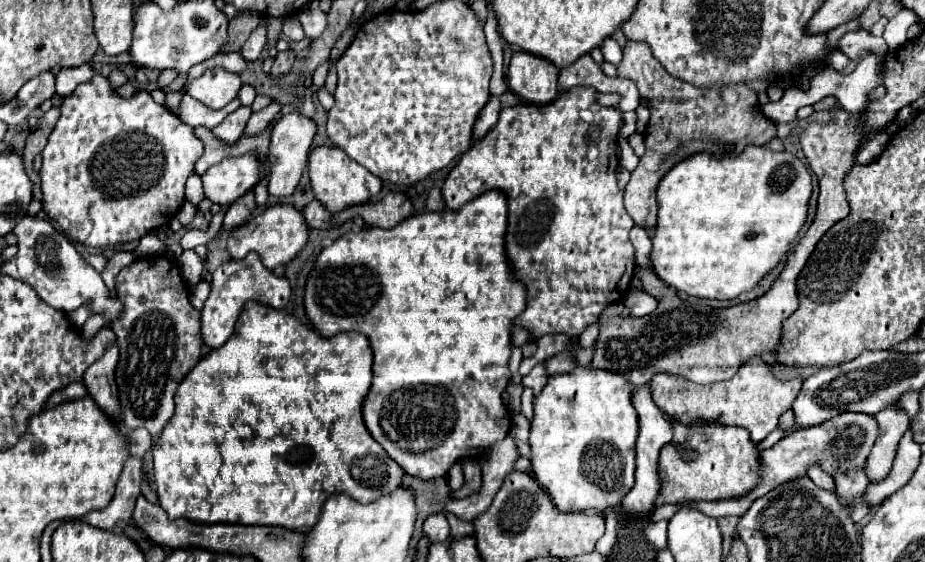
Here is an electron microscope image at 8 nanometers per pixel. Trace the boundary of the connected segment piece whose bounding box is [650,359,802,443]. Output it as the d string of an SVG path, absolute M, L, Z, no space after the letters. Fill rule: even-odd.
M746 361L738 373L720 383L710 383L710 385L696 385L680 375L668 375L668 373L656 373L650 381L652 385L652 395L656 405L666 411L666 415L672 421L680 421L686 427L694 425L736 425L744 427L750 433L752 443L760 443L770 431L776 429L778 417L792 409L792 403L796 399L796 393L800 391L802 381L792 379L792 381L778 381L772 375L772 367L764 365L762 361Z

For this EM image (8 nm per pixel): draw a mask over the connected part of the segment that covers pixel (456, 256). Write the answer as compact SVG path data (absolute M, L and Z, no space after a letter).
M482 193L480 197L476 197L476 201L470 201L468 205L464 205L464 209L458 209L458 211L450 211L450 209L436 211L436 213L426 211L426 213L410 215L408 219L400 221L400 225L392 229L368 227L358 233L350 231L338 237L330 247L322 249L322 253L314 261L312 273L306 279L306 289L304 289L306 317L322 337L332 337L344 331L356 331L368 337L374 353L374 365L372 365L374 379L362 405L362 417L364 417L366 429L408 475L420 477L424 481L446 477L448 469L458 459L484 457L486 449L492 443L504 439L512 427L512 415L504 407L500 395L510 379L510 371L508 371L508 359L512 351L510 329L512 329L512 321L524 311L524 285L520 285L520 281L514 281L512 271L508 269L508 265L504 265L504 221L506 221L504 195Z

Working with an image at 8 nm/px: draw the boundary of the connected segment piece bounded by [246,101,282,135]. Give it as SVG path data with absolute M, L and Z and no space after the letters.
M274 101L274 103L268 105L266 109L262 109L262 111L258 111L258 113L252 113L252 117L250 117L250 121L248 121L246 133L248 133L248 135L258 135L258 133L262 133L262 131L268 127L268 123L276 119L276 115L280 113L280 109L282 109L282 103Z

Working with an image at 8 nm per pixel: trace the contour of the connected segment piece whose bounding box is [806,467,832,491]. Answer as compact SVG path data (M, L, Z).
M810 467L808 473L806 473L818 487L822 489L830 489L832 491L832 477L828 473L824 473L822 469L816 469L816 467Z

